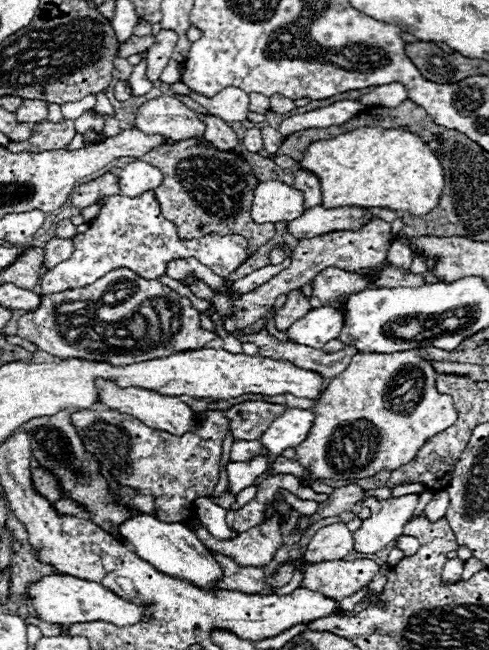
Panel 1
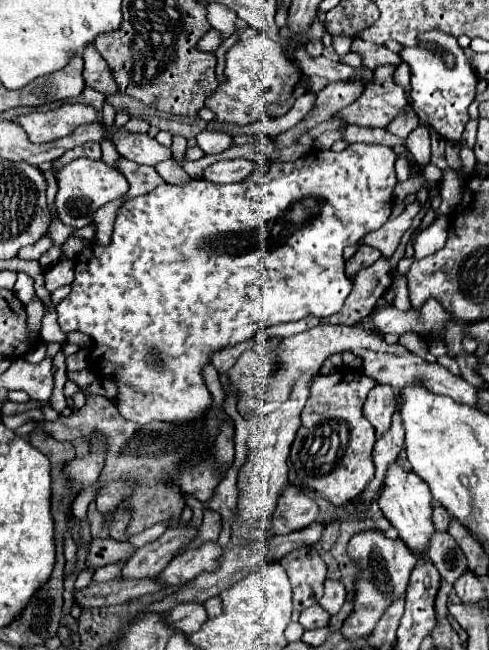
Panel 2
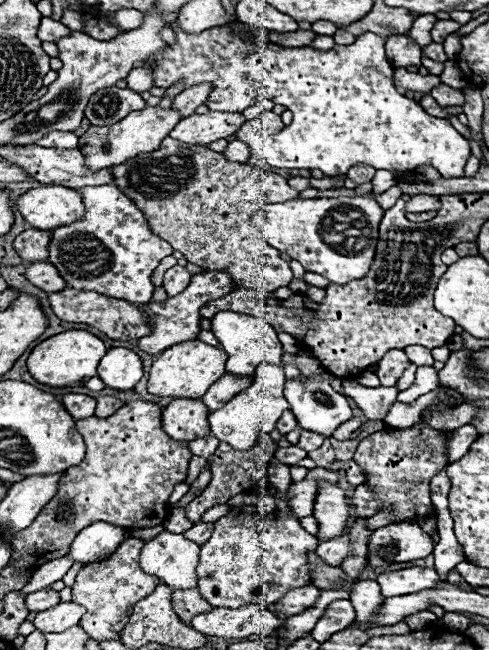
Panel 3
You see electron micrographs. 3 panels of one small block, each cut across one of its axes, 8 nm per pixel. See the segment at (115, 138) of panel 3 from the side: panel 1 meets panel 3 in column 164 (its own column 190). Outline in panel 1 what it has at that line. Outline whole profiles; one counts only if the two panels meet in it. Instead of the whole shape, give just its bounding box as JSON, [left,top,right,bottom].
[134,96,204,140]

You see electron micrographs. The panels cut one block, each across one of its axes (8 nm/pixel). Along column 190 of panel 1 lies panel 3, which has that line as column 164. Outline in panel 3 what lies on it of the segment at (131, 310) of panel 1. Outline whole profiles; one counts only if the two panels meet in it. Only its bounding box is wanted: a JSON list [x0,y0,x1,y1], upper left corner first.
[138,272,236,354]

